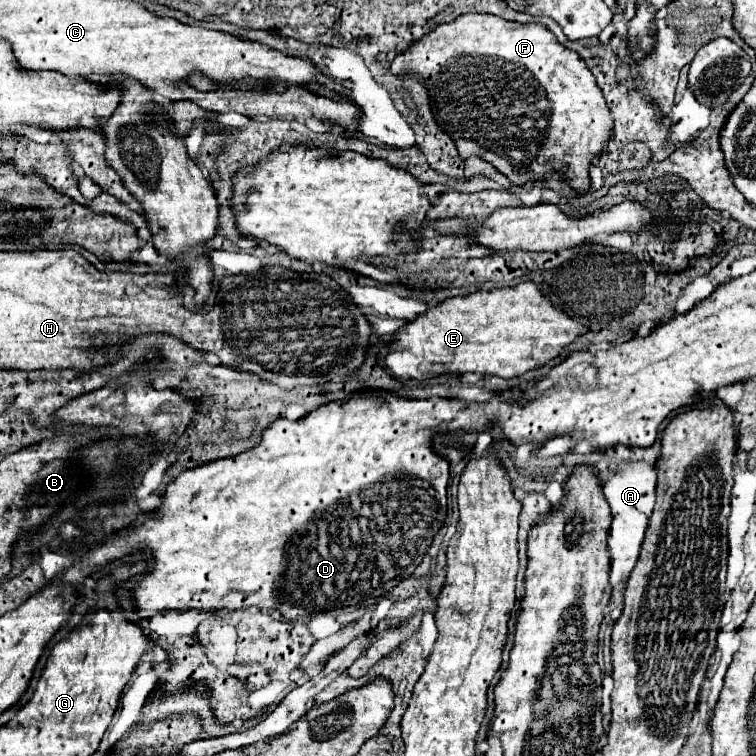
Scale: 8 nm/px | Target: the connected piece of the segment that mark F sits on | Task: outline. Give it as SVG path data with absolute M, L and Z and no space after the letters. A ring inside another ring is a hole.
M488 13L460 15L452 23L438 25L392 61L394 75L400 77L410 71L426 79L436 123L454 139L462 159L476 155L488 161L516 187L560 171L576 193L588 193L592 161L606 151L614 119L584 59L560 45L556 35L544 25L522 25Z

